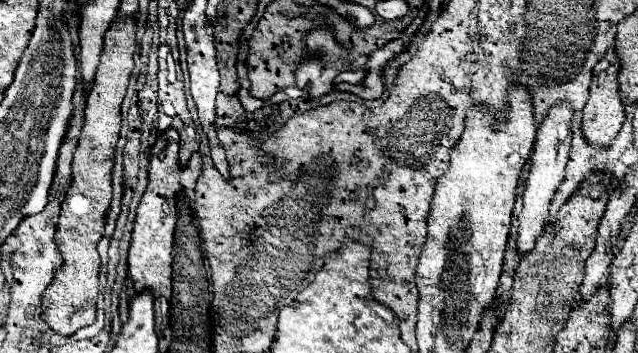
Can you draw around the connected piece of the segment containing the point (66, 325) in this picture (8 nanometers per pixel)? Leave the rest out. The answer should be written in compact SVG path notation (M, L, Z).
M115 19L105 33L105 47L95 75L95 85L87 93L85 123L79 137L79 147L73 155L73 179L61 203L61 215L55 231L55 243L63 255L63 265L55 271L53 283L43 291L41 315L45 323L59 335L73 335L77 329L95 321L95 299L99 291L99 253L97 241L103 235L103 221L111 201L111 169L115 159L115 145L121 129L121 101L133 71L135 53L135 21Z

